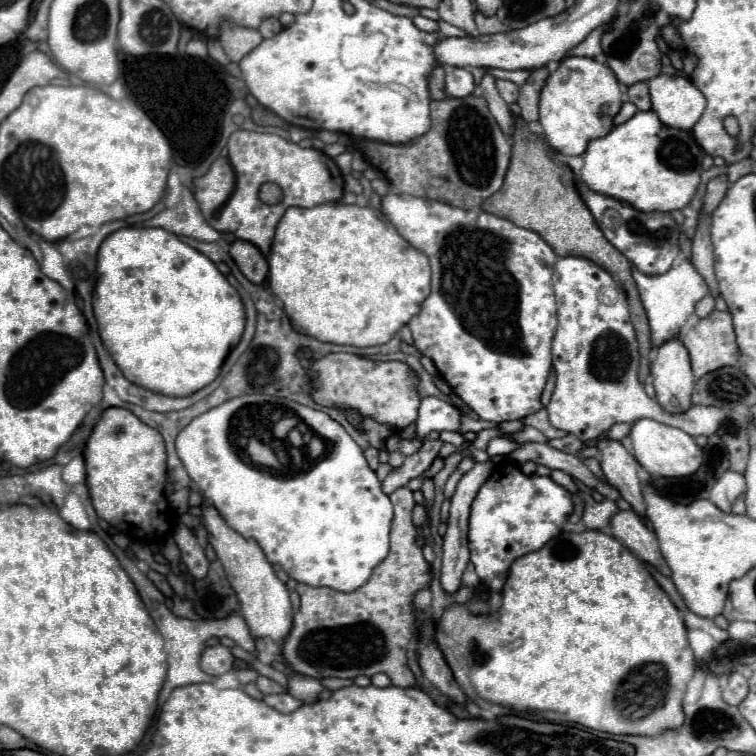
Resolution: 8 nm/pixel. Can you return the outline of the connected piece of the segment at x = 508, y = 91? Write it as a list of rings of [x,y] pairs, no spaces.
[[[496,80],[496,86],[498,86],[498,92],[500,96],[508,102],[508,104],[514,104],[516,98],[518,98],[518,86],[508,82],[508,80]]]

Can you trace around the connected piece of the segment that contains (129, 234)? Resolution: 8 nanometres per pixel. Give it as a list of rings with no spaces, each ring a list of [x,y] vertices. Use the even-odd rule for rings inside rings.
[[[122,228],[102,242],[96,272],[94,316],[98,332],[104,348],[130,382],[164,396],[190,396],[220,374],[228,352],[242,338],[244,304],[210,258],[164,228]]]

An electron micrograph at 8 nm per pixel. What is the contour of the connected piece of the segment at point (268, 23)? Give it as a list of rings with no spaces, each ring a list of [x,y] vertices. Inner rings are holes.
[[[272,18],[272,20],[264,20],[264,24],[258,30],[260,30],[260,34],[264,38],[272,38],[272,36],[276,36],[282,30],[282,24],[276,18]]]

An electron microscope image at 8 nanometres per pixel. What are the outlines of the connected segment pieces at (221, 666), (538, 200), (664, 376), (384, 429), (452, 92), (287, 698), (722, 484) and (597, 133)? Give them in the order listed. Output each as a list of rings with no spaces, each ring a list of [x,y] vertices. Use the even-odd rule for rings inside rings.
[[[218,644],[218,646],[210,646],[202,652],[200,668],[210,676],[220,676],[232,668],[232,662],[234,662],[234,656],[230,654],[230,650],[226,646]]]
[[[518,120],[516,130],[512,134],[512,160],[510,168],[504,178],[504,186],[500,192],[490,196],[484,204],[482,210],[498,216],[512,220],[520,228],[528,228],[544,238],[544,242],[558,254],[558,256],[584,256],[596,264],[600,264],[628,294],[628,304],[630,304],[630,320],[636,330],[636,338],[640,344],[640,380],[644,382],[650,374],[650,328],[648,328],[648,318],[644,312],[644,306],[640,304],[640,294],[636,292],[636,282],[632,278],[632,268],[630,262],[620,254],[600,232],[592,212],[586,208],[584,200],[580,198],[576,190],[576,180],[572,170],[562,164],[556,154],[548,148],[548,142],[532,134],[528,130],[528,124]]]
[[[678,338],[666,340],[652,362],[652,378],[656,388],[656,400],[668,412],[686,412],[694,390],[694,374],[690,368],[690,356]]]
[[[364,418],[362,426],[364,426],[364,432],[366,432],[366,436],[368,436],[370,446],[374,446],[374,448],[378,448],[378,450],[384,448],[384,438],[386,438],[386,434],[392,434],[392,432],[394,432],[390,426],[376,424],[374,420],[368,420],[368,418]]]
[[[452,68],[446,74],[446,92],[452,98],[464,98],[474,92],[474,78],[468,68]]]
[[[282,692],[282,694],[268,694],[268,696],[264,696],[264,702],[266,702],[268,706],[276,708],[278,712],[284,712],[284,714],[294,712],[296,708],[302,706],[300,700],[296,700],[294,696],[290,696],[290,694],[286,694],[286,692]]]
[[[726,470],[714,484],[710,500],[724,512],[744,514],[744,492],[746,492],[744,476],[734,470]]]
[[[564,58],[556,72],[546,80],[540,94],[542,128],[548,142],[568,156],[584,154],[590,140],[602,138],[612,130],[612,118],[622,106],[622,92],[614,72],[594,58]]]

